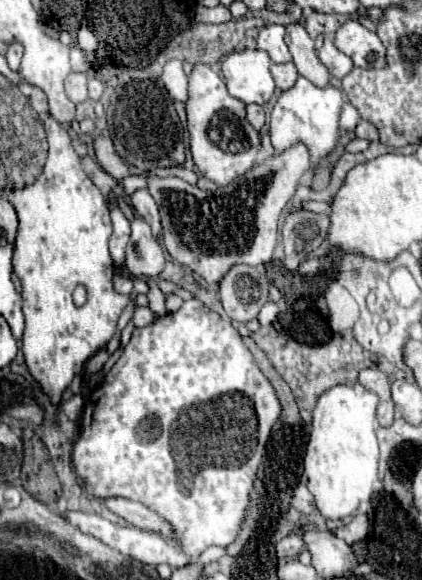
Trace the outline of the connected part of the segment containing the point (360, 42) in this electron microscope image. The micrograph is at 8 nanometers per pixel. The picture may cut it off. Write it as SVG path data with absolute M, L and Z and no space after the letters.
M346 21L334 35L336 47L352 57L354 67L384 67L384 45L358 21Z

